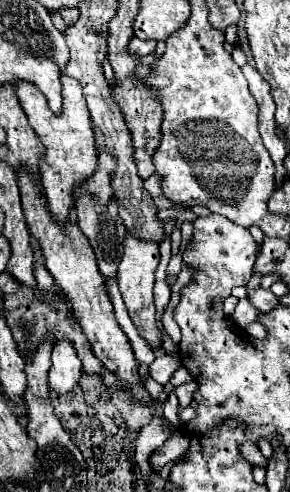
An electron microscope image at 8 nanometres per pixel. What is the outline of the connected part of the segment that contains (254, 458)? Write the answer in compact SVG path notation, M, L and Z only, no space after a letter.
M242 442L240 444L240 454L254 466L266 466L268 460L262 456L262 452L258 450L256 442Z

